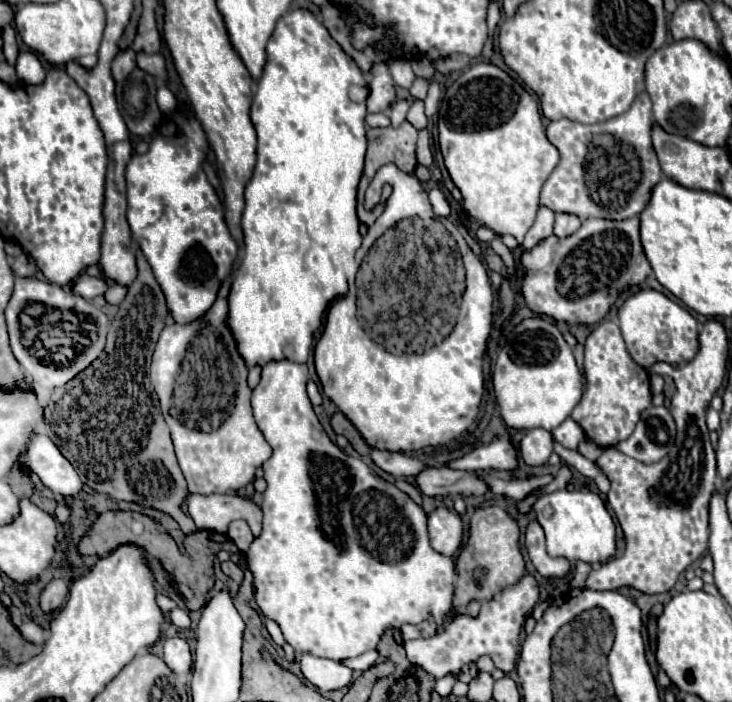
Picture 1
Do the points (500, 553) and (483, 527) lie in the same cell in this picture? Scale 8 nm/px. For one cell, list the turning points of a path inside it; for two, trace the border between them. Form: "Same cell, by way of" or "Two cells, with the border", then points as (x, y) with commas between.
Same cell, by way of (495, 543)

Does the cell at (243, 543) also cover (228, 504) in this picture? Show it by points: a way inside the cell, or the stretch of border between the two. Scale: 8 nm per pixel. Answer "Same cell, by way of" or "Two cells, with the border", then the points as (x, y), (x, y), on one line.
Two cells, with the border (226, 534), (228, 526), (233, 521), (245, 519), (245, 521), (249, 522), (249, 527), (254, 537)

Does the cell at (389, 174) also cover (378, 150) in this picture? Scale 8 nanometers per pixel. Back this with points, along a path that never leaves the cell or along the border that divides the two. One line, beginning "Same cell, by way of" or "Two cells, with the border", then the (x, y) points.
Two cells, with the border (375, 210), (366, 210), (364, 198), (371, 181), (373, 181), (377, 171), (383, 165), (394, 163), (401, 171), (413, 174)

